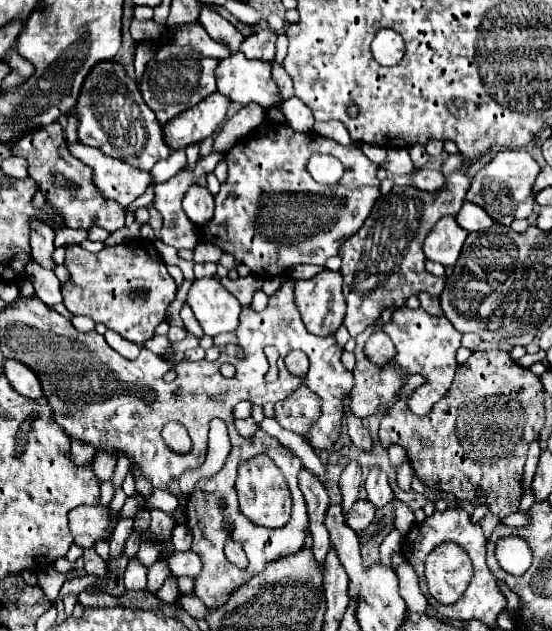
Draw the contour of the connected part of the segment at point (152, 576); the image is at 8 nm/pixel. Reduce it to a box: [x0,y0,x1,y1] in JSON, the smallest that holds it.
[147,558,169,594]

